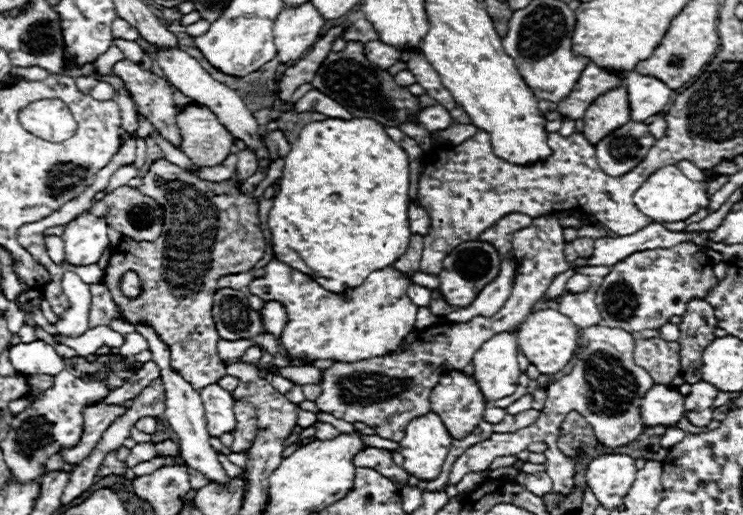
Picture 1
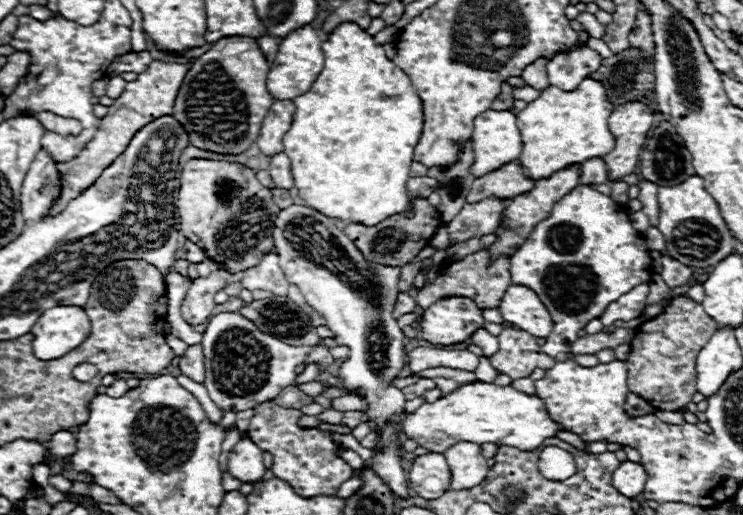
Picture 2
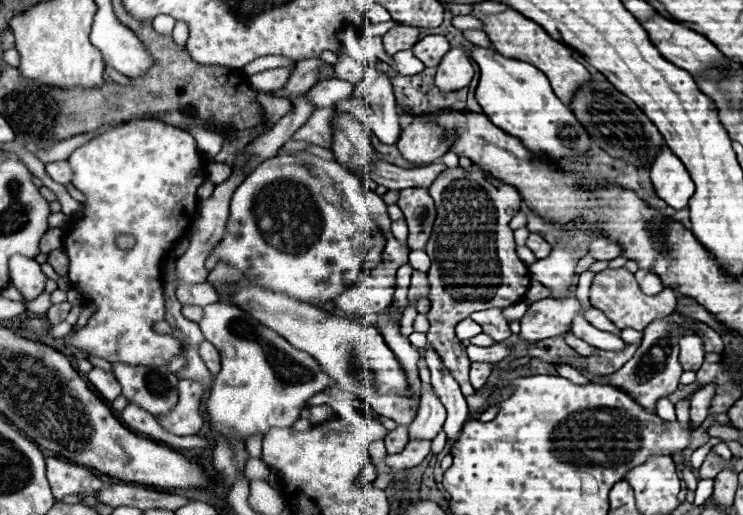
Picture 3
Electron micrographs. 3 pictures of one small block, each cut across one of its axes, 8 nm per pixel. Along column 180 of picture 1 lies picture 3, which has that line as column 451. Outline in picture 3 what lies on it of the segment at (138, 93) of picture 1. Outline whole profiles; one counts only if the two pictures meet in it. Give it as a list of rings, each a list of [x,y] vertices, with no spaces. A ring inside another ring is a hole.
[[[414,120],[412,124],[408,124],[402,130],[400,140],[398,140],[398,150],[404,160],[420,166],[420,164],[432,164],[438,158],[442,158],[448,152],[450,142],[452,142],[452,136],[444,136],[444,130],[438,124],[434,124],[430,120]]]

